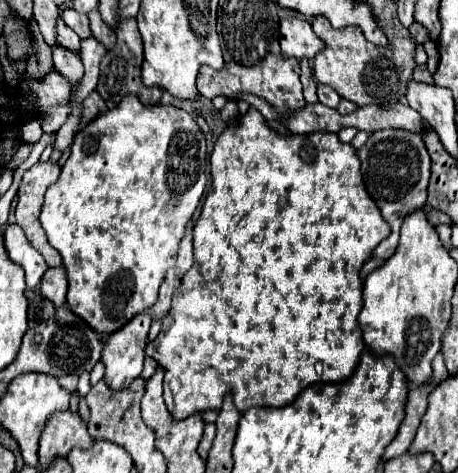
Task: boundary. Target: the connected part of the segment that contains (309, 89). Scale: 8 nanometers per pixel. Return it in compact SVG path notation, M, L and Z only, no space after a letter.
M302 59L302 61L300 61L300 81L302 81L302 87L304 87L304 99L306 99L306 103L318 103L316 83L314 83L314 79L312 79L308 59Z

